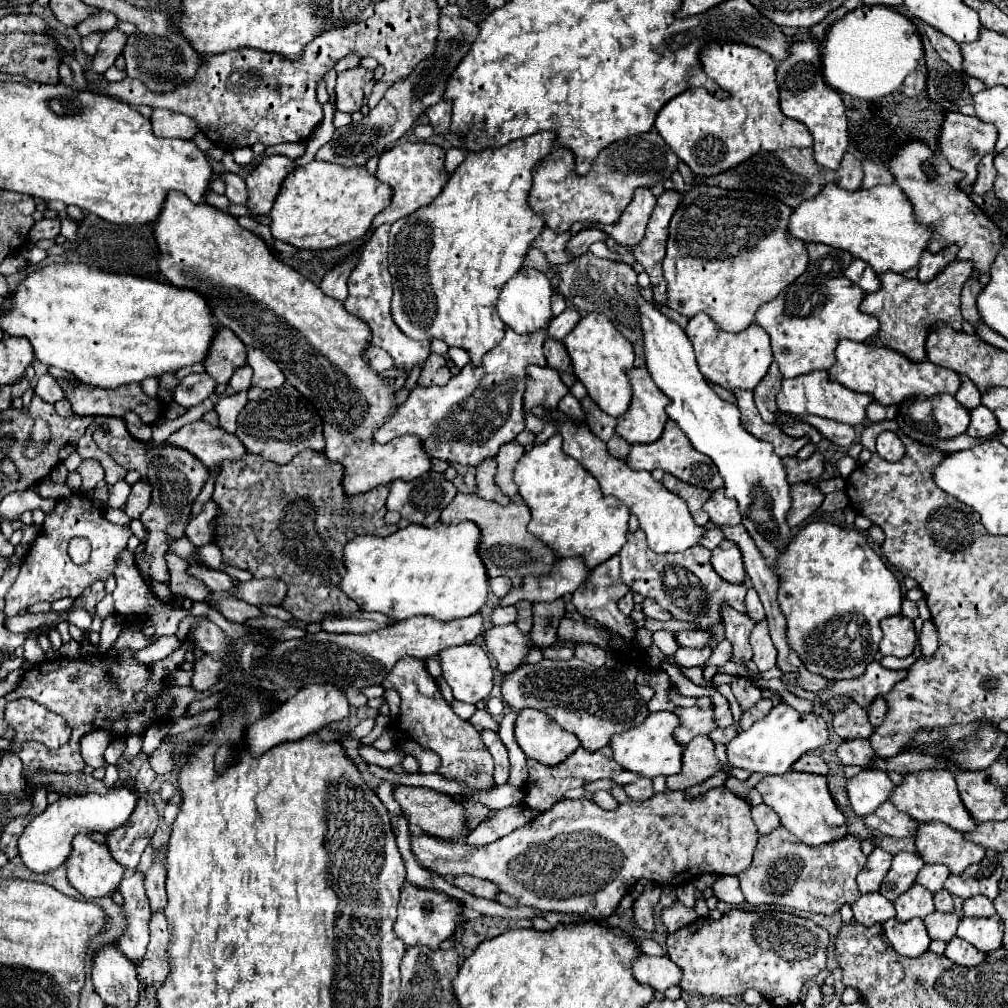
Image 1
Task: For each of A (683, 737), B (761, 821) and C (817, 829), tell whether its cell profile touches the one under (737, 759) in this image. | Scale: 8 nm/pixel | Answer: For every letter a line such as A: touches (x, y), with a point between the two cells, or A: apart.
A: apart
B: apart
C: touches (777, 774)

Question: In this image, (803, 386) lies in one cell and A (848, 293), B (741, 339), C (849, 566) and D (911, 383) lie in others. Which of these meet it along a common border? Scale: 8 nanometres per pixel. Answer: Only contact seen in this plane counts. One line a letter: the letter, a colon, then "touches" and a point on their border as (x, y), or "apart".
A: touches (806, 373)
B: apart
C: apart
D: touches (848, 387)

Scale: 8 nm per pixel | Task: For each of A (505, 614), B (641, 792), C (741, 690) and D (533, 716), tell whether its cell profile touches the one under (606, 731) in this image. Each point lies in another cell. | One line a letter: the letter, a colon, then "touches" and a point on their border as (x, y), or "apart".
A: apart
B: apart
C: apart
D: touches (555, 721)

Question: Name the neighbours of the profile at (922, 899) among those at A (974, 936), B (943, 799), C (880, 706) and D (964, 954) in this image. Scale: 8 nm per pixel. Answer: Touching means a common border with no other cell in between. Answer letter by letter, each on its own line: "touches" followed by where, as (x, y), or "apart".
A: apart
B: apart
C: apart
D: apart

